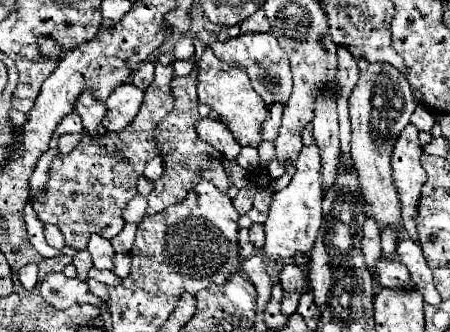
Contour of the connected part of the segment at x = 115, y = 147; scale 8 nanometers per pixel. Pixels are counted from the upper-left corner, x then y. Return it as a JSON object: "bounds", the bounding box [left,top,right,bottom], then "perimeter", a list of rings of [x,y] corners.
{"bounds":[31,65,173,249],"perimeter":[[[155,65],[155,79],[145,91],[145,101],[129,127],[123,131],[107,131],[105,135],[83,135],[79,145],[69,155],[55,155],[51,163],[51,177],[43,191],[31,201],[37,217],[43,223],[57,225],[69,247],[85,249],[89,235],[99,233],[105,239],[115,237],[123,231],[125,219],[123,211],[127,203],[137,195],[137,179],[145,171],[145,163],[159,155],[159,145],[155,141],[157,125],[173,111],[173,67]]]}

